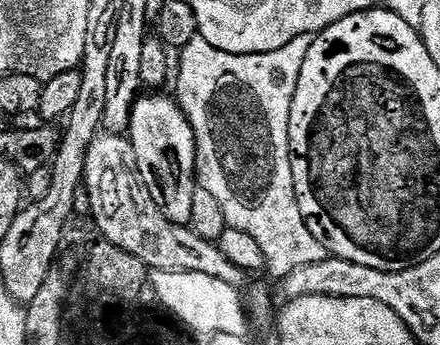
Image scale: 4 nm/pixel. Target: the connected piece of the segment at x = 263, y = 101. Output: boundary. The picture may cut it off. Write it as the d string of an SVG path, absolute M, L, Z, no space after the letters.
M303 35L294 37L290 45L282 45L282 49L274 49L270 53L235 55L214 49L214 45L198 37L179 52L180 72L174 75L174 98L184 110L196 138L198 186L207 189L218 205L222 205L222 213L226 213L229 228L218 240L222 253L234 265L249 273L260 270L265 263L270 274L283 277L326 257L324 247L314 233L310 233L298 209L292 154L288 148L290 105L294 101L294 89L298 89L302 61L306 61L312 41L313 36Z

